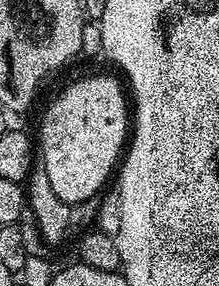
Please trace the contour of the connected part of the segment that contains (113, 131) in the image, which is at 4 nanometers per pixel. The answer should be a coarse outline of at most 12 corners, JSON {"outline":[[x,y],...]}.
{"outline":[[106,73],[66,85],[36,132],[64,203],[107,188],[132,109]]}

